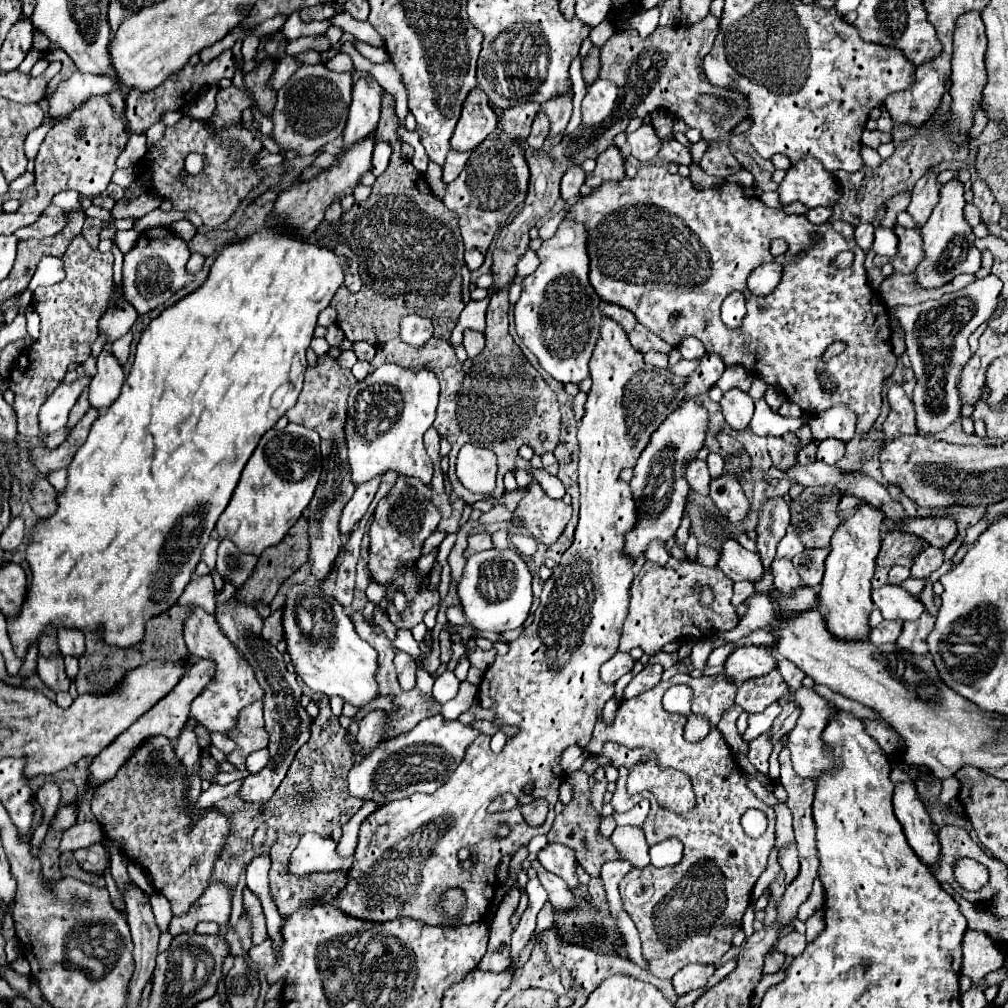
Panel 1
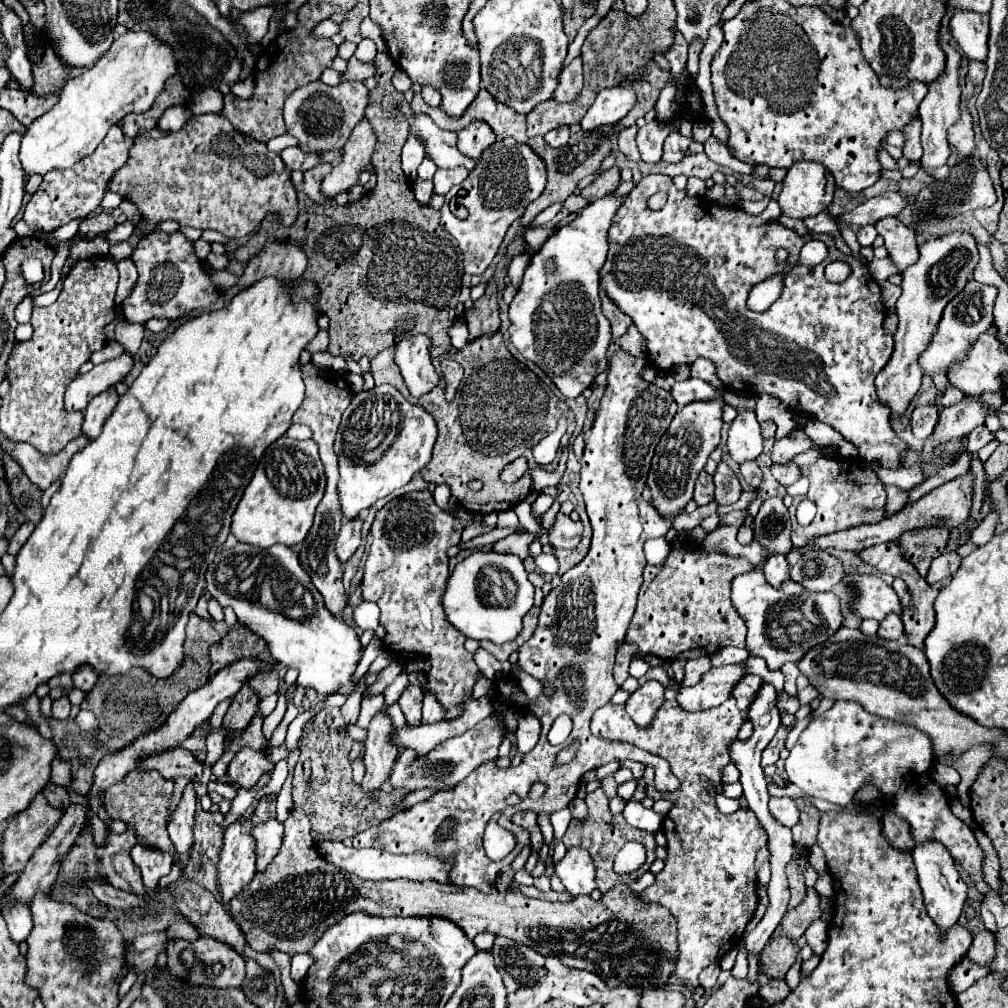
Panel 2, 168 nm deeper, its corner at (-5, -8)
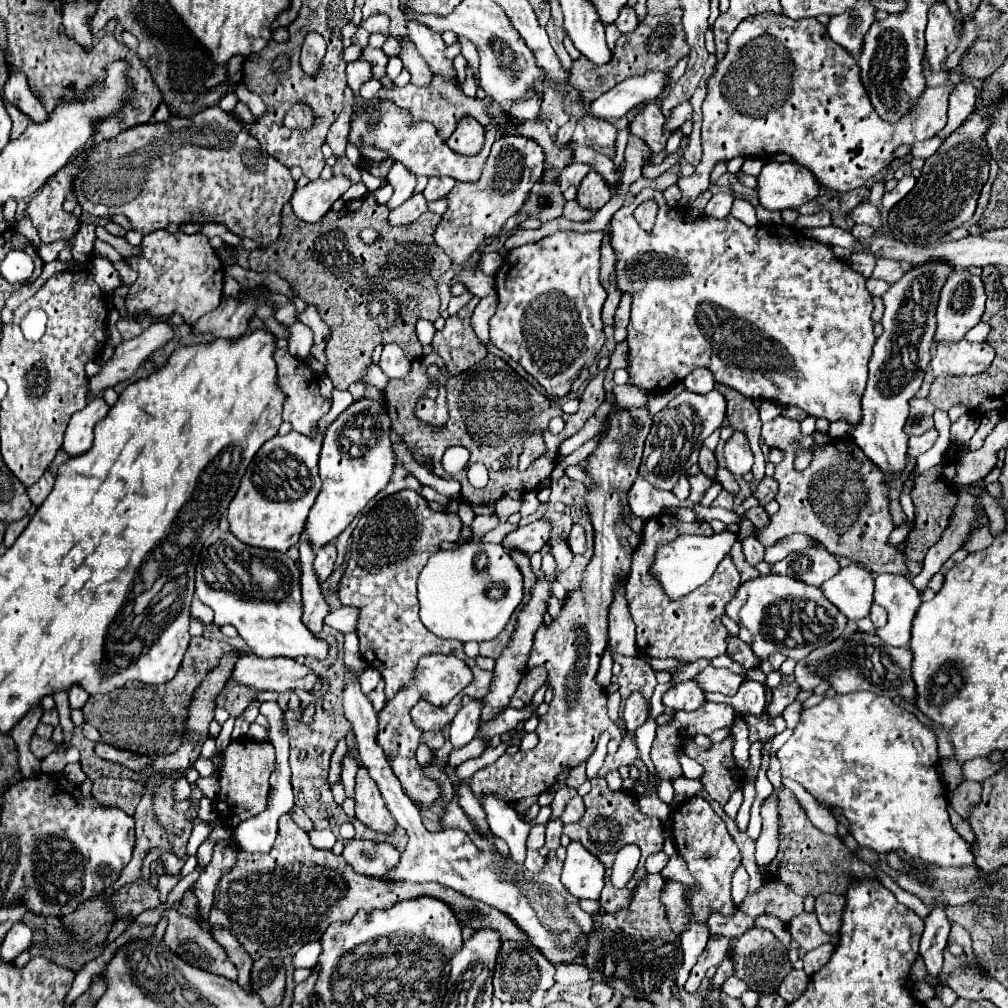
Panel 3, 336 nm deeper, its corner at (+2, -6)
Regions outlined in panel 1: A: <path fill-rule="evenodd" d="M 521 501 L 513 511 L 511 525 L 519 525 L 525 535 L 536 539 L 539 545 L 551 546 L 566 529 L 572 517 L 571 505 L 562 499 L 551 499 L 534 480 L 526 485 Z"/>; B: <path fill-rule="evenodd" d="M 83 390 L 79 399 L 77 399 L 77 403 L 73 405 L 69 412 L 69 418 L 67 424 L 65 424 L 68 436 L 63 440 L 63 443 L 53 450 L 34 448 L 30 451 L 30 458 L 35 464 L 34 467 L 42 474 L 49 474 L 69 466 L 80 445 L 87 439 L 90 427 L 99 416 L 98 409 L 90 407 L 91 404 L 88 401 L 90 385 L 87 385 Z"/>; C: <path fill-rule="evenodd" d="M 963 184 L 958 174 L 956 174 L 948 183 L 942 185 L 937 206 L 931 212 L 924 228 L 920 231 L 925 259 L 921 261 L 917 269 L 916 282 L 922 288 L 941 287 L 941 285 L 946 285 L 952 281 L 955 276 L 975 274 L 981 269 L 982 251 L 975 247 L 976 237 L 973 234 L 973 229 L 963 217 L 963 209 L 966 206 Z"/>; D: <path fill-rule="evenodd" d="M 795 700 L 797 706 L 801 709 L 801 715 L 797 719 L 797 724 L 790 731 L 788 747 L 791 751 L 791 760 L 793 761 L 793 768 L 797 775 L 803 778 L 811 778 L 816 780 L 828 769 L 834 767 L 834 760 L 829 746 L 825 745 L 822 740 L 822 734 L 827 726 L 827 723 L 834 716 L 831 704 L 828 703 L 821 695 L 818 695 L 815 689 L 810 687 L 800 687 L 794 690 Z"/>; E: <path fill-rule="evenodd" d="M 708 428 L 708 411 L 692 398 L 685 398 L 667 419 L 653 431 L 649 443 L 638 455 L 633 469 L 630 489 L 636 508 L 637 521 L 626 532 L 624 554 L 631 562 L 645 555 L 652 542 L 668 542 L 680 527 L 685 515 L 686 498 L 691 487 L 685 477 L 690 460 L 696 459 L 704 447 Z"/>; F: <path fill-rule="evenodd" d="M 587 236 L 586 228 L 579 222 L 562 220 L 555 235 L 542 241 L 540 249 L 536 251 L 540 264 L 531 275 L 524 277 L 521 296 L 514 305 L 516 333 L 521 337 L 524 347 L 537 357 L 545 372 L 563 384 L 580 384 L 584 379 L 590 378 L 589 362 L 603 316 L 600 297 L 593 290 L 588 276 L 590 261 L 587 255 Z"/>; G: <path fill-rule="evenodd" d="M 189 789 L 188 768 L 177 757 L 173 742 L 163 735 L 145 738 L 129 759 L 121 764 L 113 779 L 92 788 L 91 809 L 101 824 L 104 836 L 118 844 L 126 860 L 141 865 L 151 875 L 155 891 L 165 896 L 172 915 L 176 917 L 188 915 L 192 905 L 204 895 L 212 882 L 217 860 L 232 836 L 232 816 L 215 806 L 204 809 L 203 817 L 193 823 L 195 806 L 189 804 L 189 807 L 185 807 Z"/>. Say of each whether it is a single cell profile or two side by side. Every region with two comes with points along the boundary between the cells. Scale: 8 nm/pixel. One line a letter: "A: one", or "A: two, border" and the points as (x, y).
A: one
B: two, border (90, 407), (79, 420), (69, 433)
C: one
D: one
E: one
F: one
G: one

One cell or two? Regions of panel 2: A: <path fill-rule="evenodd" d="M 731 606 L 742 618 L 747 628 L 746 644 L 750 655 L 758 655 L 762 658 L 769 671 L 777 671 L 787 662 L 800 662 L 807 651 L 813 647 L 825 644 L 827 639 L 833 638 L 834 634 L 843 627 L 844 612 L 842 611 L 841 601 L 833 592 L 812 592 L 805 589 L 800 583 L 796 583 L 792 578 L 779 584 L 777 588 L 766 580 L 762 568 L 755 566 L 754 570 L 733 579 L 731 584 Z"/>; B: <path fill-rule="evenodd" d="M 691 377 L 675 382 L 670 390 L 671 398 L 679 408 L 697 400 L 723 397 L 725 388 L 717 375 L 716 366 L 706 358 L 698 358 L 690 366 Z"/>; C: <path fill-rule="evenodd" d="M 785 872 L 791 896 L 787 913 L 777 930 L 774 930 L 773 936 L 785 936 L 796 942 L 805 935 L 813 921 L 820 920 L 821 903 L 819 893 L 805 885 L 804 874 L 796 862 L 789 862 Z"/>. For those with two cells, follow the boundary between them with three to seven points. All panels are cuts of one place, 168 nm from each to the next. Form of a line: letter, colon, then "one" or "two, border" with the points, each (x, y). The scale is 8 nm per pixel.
A: one
B: two, border (691, 377), (694, 376), (701, 379), (715, 388), (722, 388)
C: two, border (807, 888), (803, 901), (792, 909), (787, 910)

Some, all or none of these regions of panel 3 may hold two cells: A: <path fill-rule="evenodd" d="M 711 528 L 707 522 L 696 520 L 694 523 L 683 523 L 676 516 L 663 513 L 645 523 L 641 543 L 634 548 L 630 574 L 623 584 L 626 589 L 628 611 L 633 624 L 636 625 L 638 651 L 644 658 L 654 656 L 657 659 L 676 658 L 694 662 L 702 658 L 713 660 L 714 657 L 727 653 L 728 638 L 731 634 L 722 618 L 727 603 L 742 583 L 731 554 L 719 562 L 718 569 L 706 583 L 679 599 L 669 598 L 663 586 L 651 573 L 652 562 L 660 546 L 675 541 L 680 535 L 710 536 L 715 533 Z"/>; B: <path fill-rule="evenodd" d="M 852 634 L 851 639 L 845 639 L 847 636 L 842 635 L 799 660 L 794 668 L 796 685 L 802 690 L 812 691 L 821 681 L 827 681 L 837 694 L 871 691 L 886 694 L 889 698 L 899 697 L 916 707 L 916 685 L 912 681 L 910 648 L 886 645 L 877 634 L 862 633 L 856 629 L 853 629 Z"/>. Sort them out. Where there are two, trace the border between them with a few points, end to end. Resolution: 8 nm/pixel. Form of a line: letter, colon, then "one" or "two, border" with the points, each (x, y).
A: one
B: one

